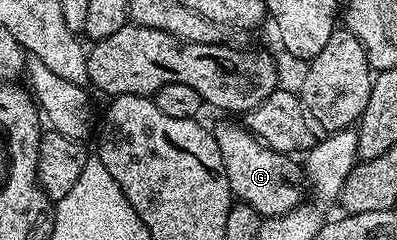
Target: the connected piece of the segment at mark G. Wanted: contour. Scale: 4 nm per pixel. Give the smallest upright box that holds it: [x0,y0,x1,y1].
[212,124,304,219]

